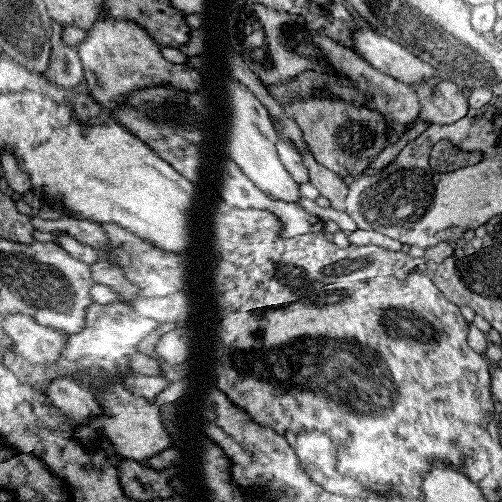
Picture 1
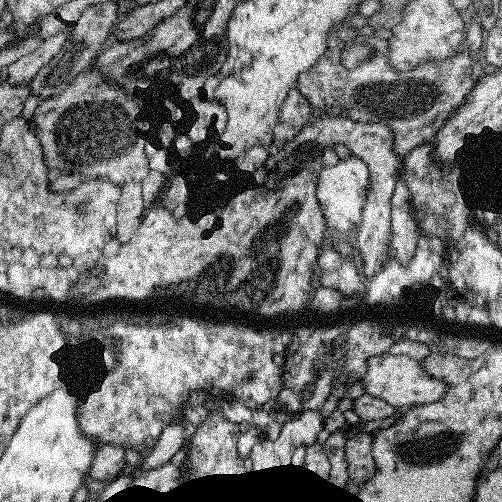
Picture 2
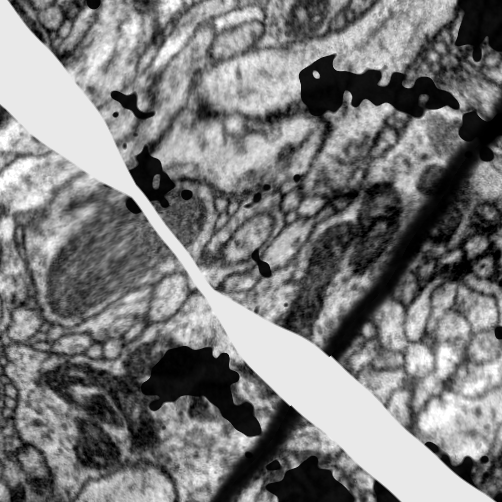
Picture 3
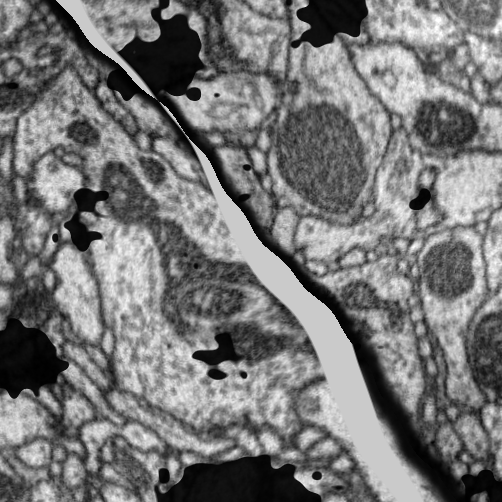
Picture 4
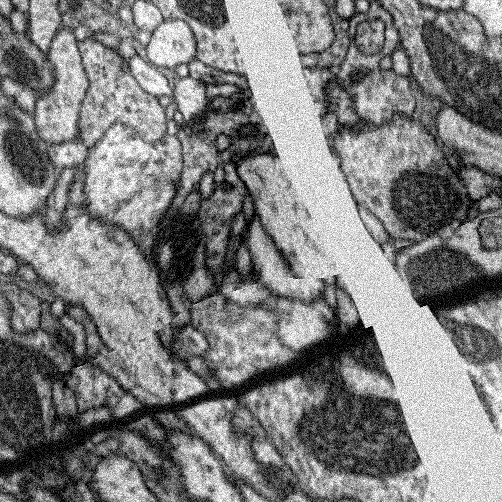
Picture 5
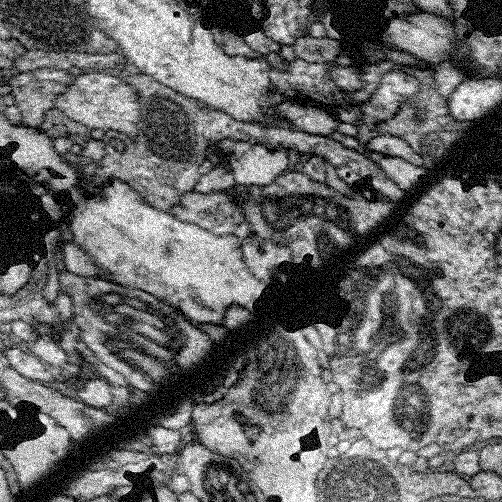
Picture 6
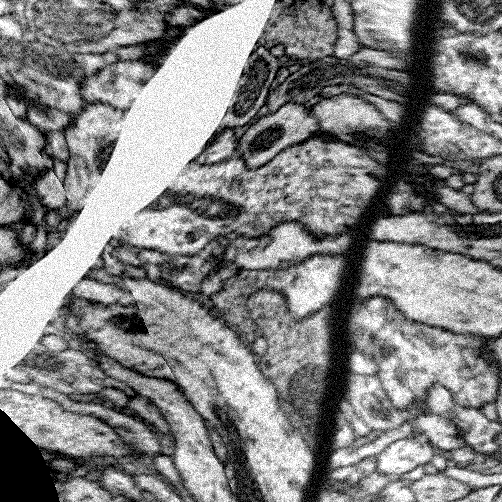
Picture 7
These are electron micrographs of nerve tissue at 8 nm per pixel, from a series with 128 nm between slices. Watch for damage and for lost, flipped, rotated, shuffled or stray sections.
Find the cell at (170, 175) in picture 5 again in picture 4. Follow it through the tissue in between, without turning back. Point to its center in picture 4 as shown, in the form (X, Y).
(8, 13)

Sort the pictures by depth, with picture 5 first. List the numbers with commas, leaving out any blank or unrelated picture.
5, 1, 6, 2, 4, 3, 7

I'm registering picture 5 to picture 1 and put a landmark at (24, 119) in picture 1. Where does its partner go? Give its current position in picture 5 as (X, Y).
(30, 227)

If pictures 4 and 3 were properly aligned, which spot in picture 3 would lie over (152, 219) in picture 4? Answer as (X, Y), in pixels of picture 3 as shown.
(326, 283)

